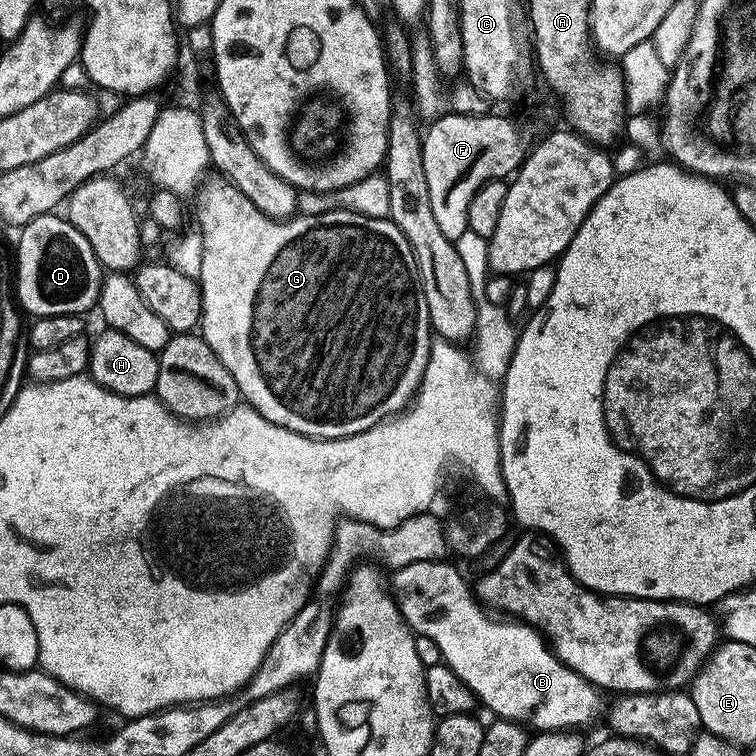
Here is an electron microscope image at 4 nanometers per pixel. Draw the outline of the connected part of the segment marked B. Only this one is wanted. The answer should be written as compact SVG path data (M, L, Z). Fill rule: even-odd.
M410 562L410 566L391 573L390 588L404 621L417 636L434 641L441 661L458 674L477 701L493 712L493 717L528 722L532 716L536 730L579 729L579 724L586 723L596 712L598 692L594 685L566 667L536 629L504 618L491 620L474 599L470 584L448 563Z

